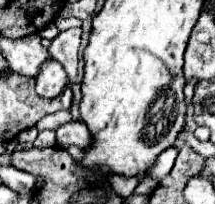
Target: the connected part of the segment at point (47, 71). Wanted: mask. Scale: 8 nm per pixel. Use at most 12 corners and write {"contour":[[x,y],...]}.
{"contour":[[46,60],[36,78],[38,96],[56,98],[68,78],[62,64]]}

